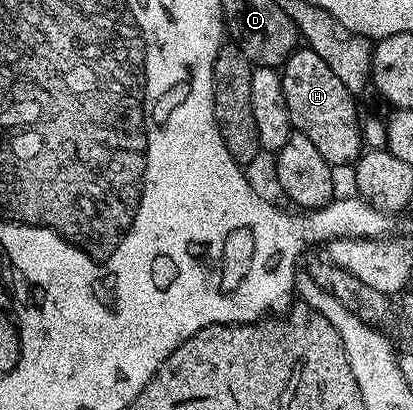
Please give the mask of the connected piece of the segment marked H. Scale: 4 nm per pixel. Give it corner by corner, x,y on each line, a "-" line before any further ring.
306,45
296,49
283,63
281,74
285,105
289,105
292,128
298,134
309,137
309,141
313,141
313,146
317,148
317,153
321,153
327,163
354,164
364,146
360,131
361,114
355,108
356,96
341,83
337,74
329,69
329,65

